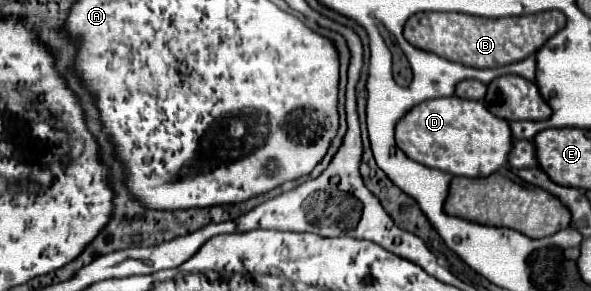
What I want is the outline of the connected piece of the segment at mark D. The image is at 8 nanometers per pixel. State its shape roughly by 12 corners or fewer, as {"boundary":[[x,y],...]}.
{"boundary":[[480,101],[408,111],[396,145],[462,177],[508,165],[512,129]]}

